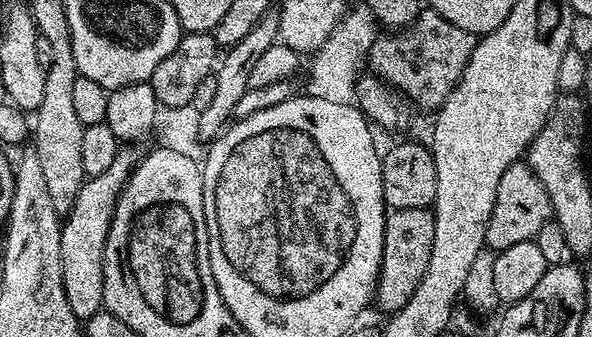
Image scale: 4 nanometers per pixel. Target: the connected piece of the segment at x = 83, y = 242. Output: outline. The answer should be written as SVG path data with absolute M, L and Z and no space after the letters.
M130 147L119 148L118 154L106 169L99 169L93 175L87 176L83 180L80 191L76 195L73 209L65 214L62 221L62 234L60 235L60 267L62 268L62 279L64 281L64 295L68 299L68 307L80 319L89 319L92 315L103 312L104 306L104 247L108 239L110 224L114 218L114 212L118 206L118 197L122 193L122 188L126 186L126 180L130 178L130 173L136 164L136 156Z

